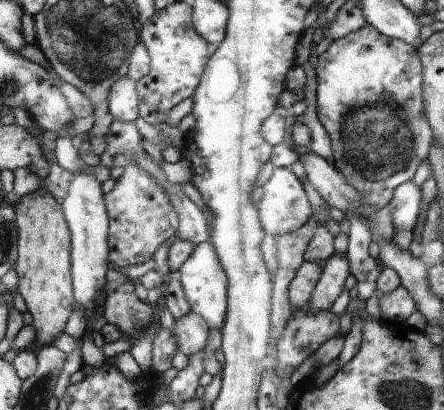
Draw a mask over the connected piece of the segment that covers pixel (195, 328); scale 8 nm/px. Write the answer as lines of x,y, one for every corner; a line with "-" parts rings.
194,312
187,313
175,323
173,336
178,344
178,353
193,356
200,353
207,343
209,328

